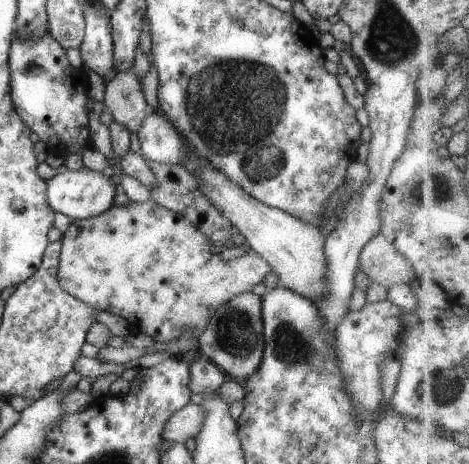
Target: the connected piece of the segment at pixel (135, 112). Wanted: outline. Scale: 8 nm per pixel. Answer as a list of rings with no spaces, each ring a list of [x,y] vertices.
[[[131,71],[115,73],[104,83],[103,110],[129,132],[138,132],[143,117],[150,111],[142,85]]]

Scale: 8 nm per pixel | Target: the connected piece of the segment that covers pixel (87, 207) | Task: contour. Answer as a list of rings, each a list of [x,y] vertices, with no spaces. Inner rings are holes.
[[[85,167],[79,170],[65,170],[60,174],[55,173],[46,180],[47,204],[54,210],[65,214],[73,221],[86,219],[107,210],[116,195],[116,184],[102,171],[94,171]]]

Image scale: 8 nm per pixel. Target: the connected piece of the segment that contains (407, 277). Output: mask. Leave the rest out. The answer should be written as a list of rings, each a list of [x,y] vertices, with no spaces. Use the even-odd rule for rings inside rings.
[[[381,233],[362,246],[356,263],[357,270],[361,268],[370,282],[386,289],[397,283],[413,284],[415,278],[411,264]]]

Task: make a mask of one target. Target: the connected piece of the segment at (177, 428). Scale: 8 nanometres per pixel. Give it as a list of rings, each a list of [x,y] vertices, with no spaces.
[[[187,403],[166,419],[161,436],[169,442],[172,440],[183,445],[185,440],[197,436],[203,418],[204,410],[199,405]]]

